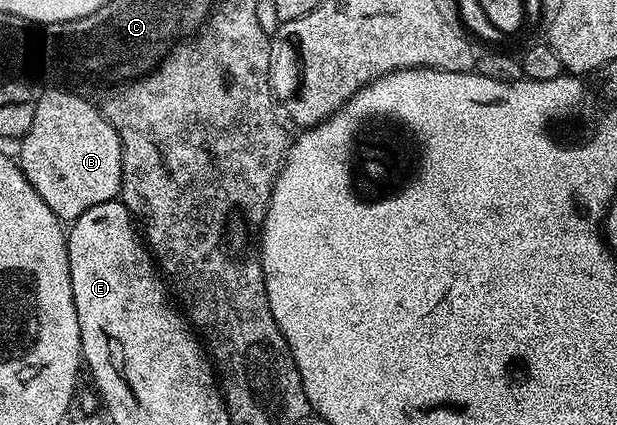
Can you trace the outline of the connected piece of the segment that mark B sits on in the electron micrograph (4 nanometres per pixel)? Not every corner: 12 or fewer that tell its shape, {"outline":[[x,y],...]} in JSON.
{"outline":[[46,90],[20,167],[63,222],[122,191],[118,132]]}

